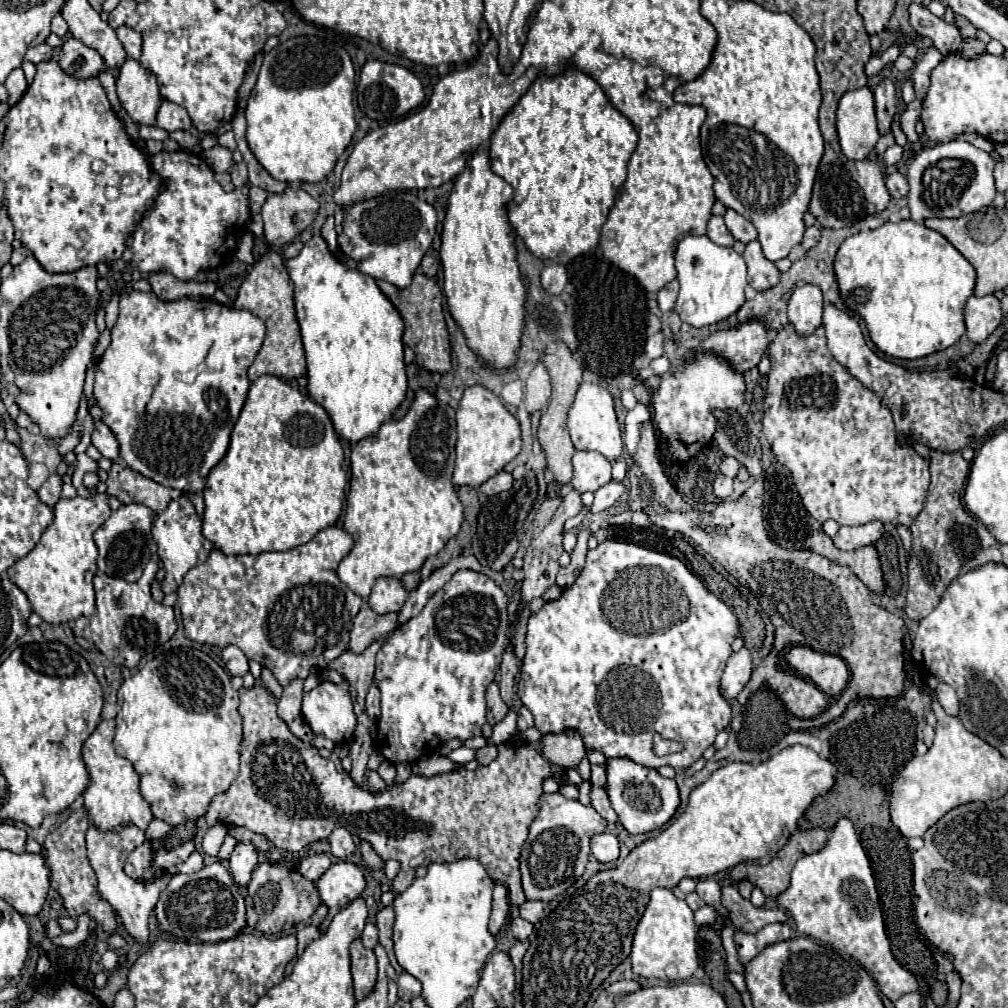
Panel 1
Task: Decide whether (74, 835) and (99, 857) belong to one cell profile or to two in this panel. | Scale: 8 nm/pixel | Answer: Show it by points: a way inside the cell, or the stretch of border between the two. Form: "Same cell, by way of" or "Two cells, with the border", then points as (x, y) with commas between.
Two cells, with the border (90, 823), (86, 833), (87, 856), (94, 873), (97, 875), (101, 898), (104, 898), (116, 911)

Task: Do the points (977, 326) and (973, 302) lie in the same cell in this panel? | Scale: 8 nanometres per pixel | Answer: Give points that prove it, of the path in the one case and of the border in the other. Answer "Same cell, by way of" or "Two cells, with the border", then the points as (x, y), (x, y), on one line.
Same cell, by way of (988, 315)

